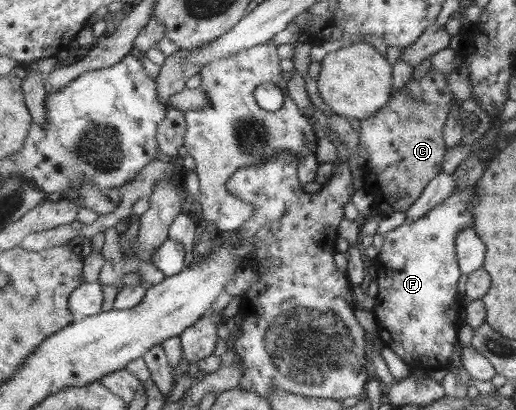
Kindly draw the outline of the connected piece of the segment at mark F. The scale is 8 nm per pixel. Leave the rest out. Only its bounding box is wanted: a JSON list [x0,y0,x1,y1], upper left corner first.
[373,187,476,374]

